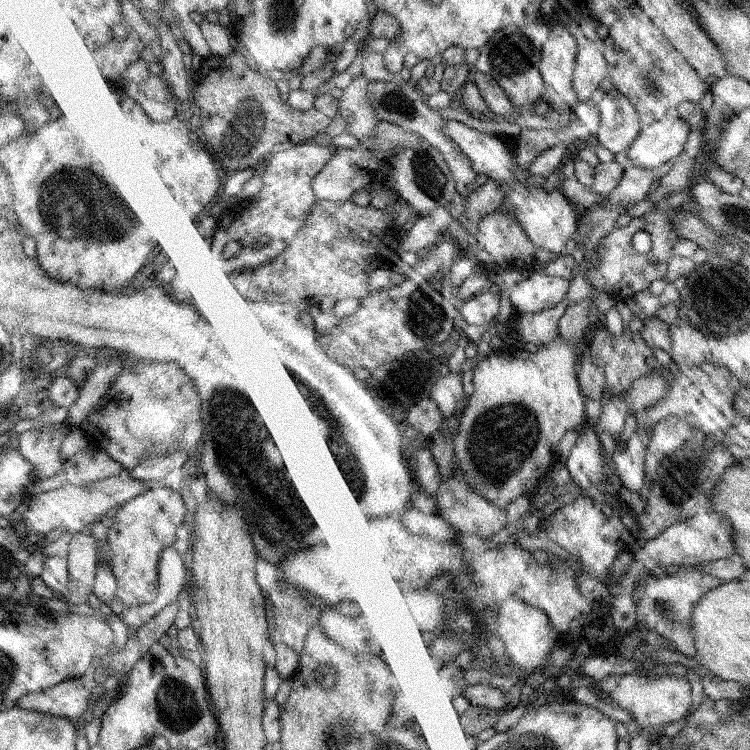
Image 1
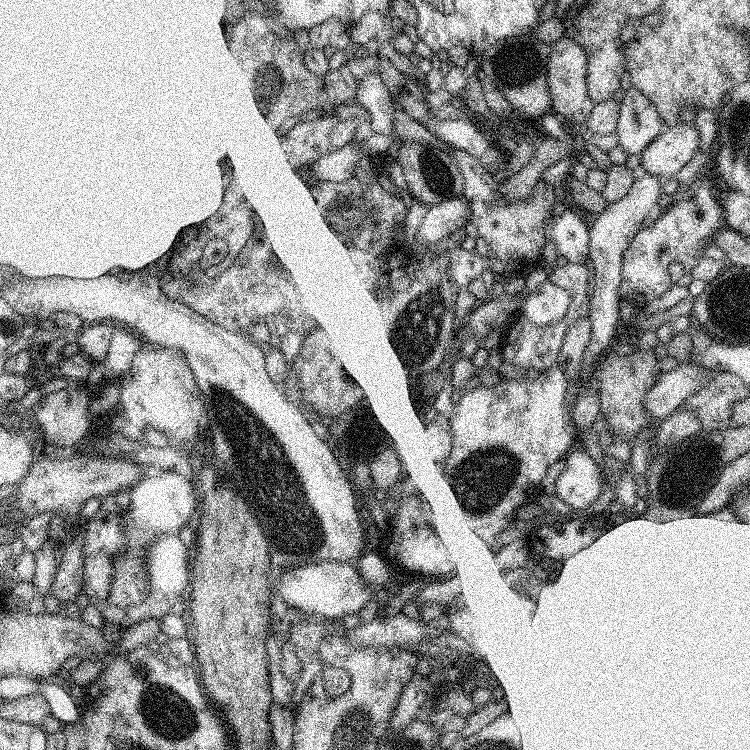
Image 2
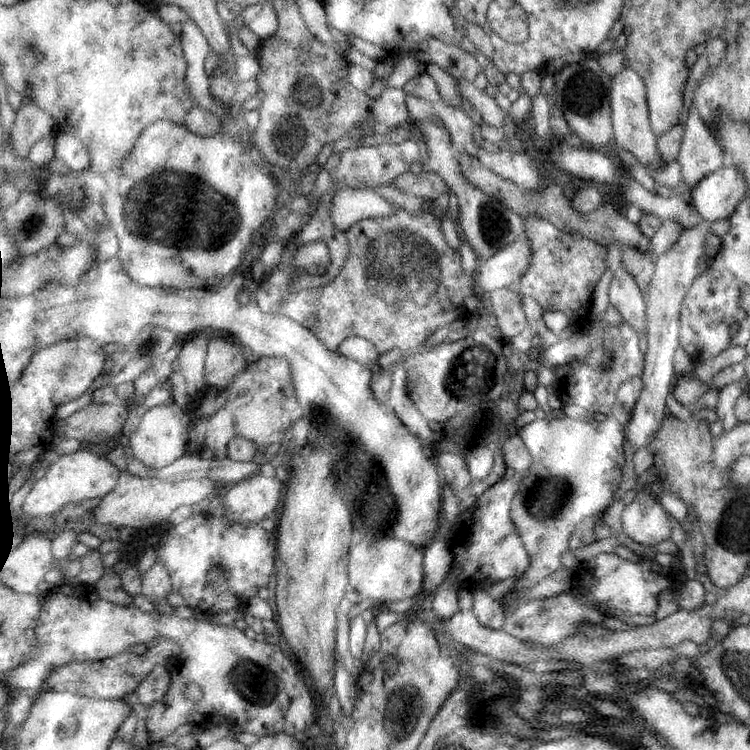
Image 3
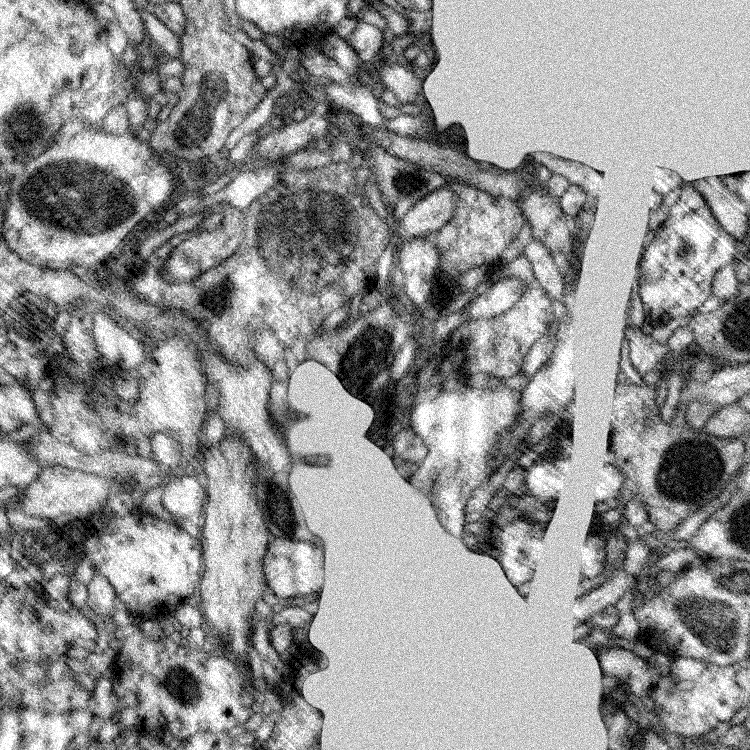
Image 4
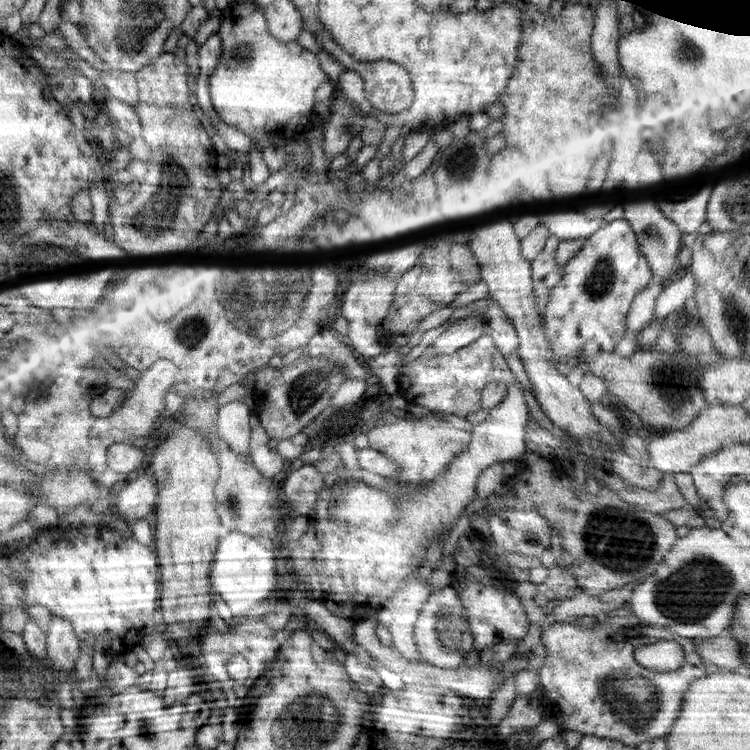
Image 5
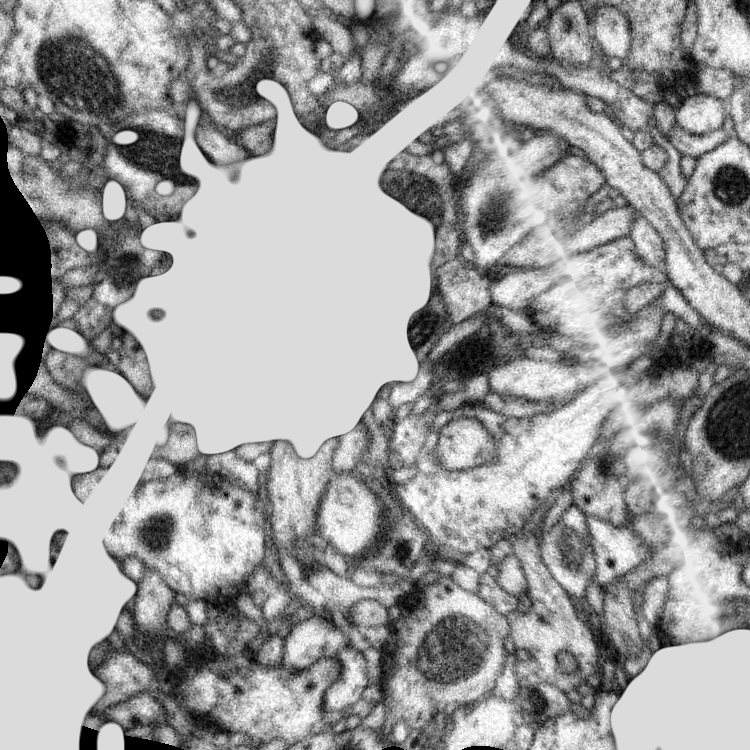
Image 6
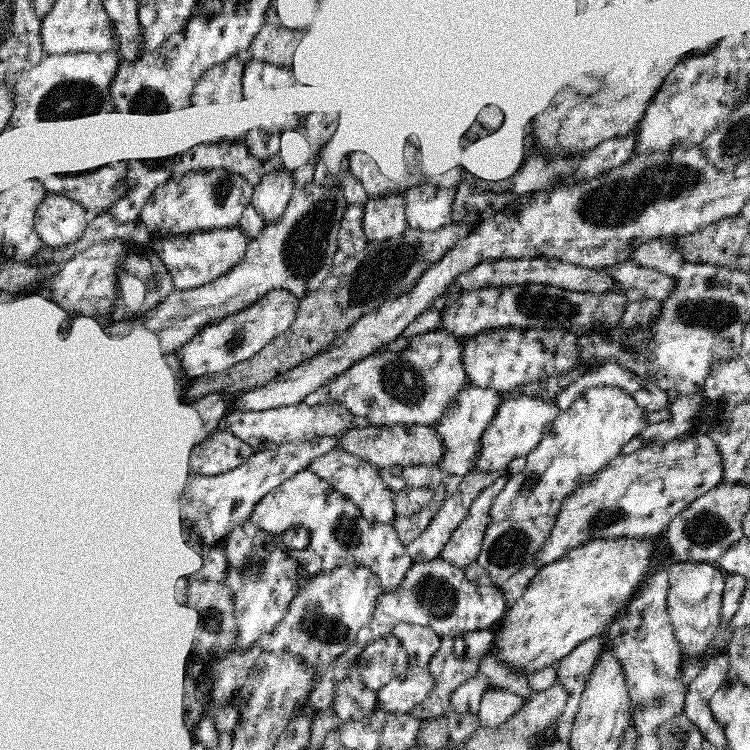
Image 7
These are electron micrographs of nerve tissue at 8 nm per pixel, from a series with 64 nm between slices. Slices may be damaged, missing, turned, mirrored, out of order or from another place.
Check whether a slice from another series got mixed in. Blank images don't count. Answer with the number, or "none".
7

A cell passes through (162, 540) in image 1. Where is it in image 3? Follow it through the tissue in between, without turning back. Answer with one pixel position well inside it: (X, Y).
(249, 503)

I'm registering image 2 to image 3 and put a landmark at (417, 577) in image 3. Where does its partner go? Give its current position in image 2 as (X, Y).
(348, 589)

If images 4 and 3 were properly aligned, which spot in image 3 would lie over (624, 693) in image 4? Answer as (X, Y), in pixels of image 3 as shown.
(660, 744)

